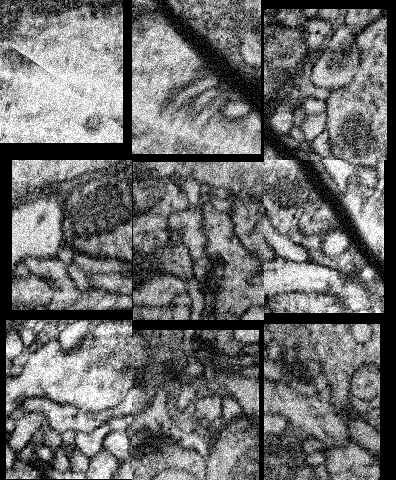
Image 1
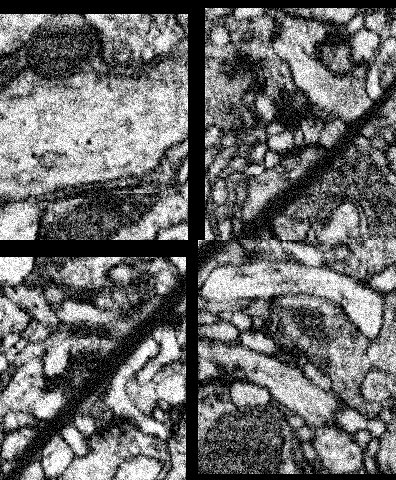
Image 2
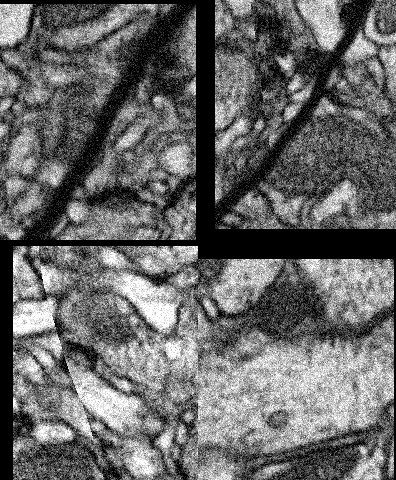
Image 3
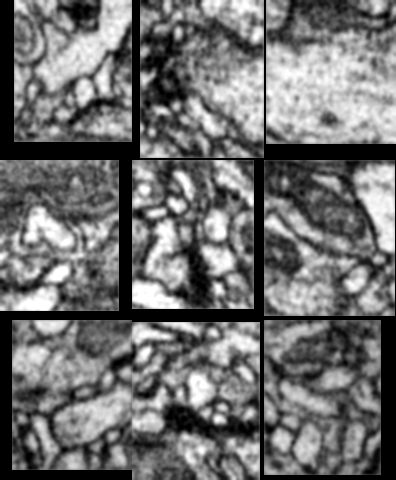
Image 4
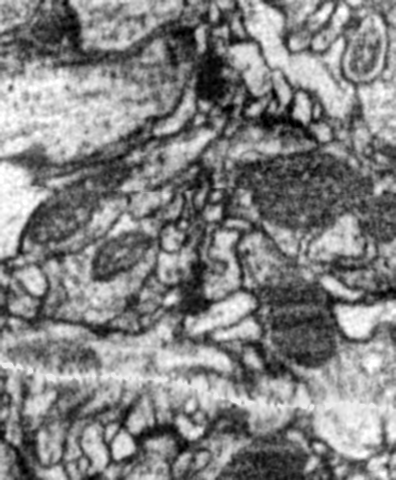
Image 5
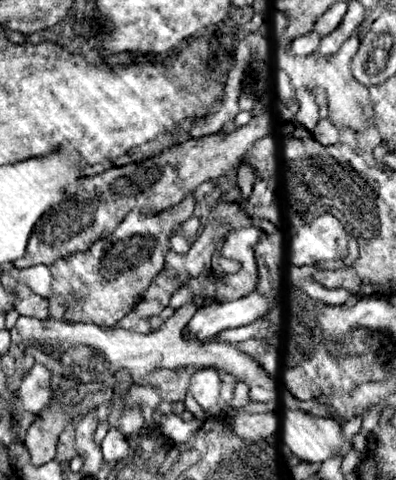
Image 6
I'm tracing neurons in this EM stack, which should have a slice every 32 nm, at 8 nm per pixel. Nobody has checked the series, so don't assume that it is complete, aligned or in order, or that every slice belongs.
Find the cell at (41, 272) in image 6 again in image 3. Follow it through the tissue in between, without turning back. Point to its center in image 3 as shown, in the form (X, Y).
(60, 76)

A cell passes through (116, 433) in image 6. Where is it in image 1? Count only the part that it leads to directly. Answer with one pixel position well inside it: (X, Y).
(118, 440)

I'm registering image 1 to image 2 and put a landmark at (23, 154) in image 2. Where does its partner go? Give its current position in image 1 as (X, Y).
(66, 121)

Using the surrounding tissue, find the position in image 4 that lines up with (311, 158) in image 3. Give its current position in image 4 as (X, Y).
(72, 184)

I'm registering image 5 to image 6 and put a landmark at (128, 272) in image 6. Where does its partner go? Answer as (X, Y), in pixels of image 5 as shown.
(122, 271)

